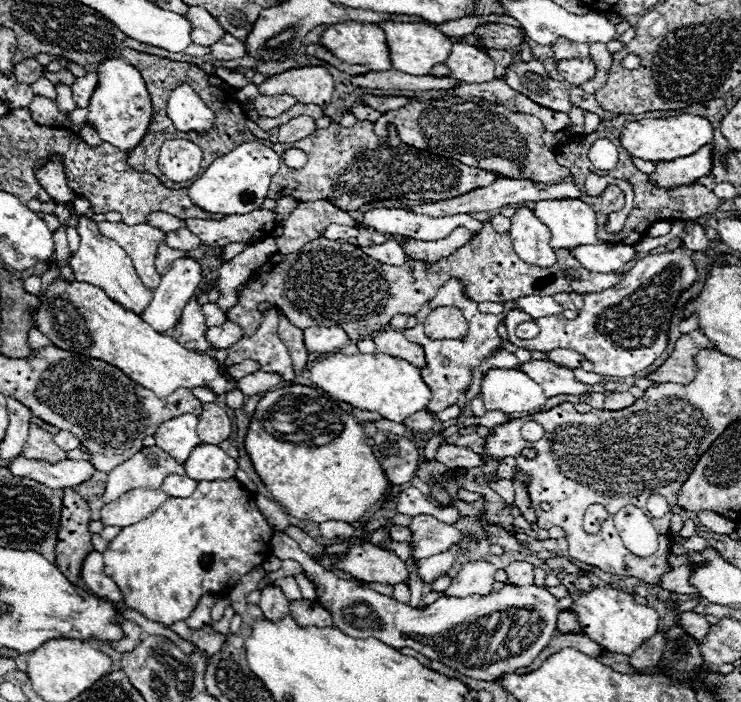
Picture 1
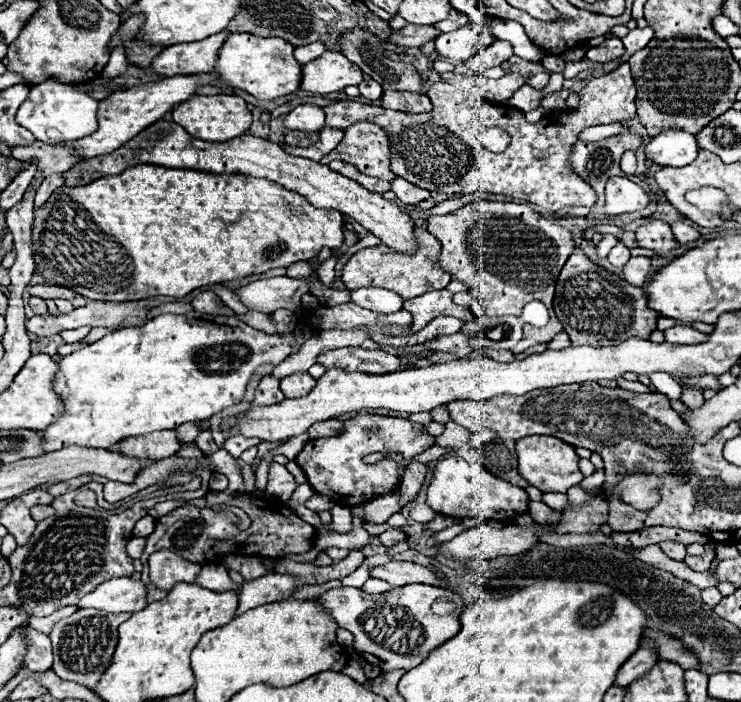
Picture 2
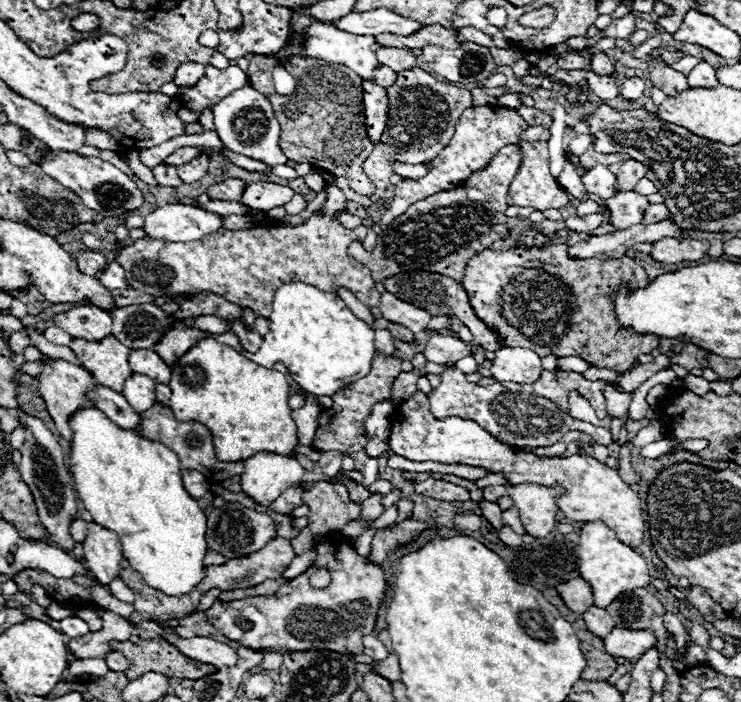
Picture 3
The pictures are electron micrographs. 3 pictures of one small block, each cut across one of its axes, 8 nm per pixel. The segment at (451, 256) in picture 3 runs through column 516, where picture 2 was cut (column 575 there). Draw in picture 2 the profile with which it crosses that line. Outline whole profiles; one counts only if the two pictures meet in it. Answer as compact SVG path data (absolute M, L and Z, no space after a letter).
M624 128L624 130L618 132L616 136L604 138L604 140L600 140L600 142L580 142L580 144L574 144L572 156L570 156L570 164L572 164L574 172L578 172L578 176L582 176L582 178L598 192L598 204L592 208L590 216L586 216L592 224L596 224L598 220L600 220L600 222L606 220L606 224L608 224L608 222L614 222L614 220L604 218L604 216L600 214L600 212L604 210L604 184L606 184L606 180L608 180L610 176L622 176L622 178L630 178L630 180L642 184L636 176L626 176L622 170L616 170L616 166L620 164L620 156L622 156L626 150L638 150L640 144L642 144L640 134L634 132L634 130L628 130L628 128Z

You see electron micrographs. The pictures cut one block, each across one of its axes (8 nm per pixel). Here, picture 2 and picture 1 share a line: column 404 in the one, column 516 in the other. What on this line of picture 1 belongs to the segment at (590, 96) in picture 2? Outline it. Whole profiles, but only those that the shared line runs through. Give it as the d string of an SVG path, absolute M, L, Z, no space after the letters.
M412 100L410 104L398 108L398 110L390 110L384 112L380 116L380 120L374 122L374 132L376 136L384 136L386 134L386 126L394 124L400 138L404 140L404 144L420 148L420 150L428 150L432 154L438 156L446 156L446 158L454 158L460 160L462 164L474 166L474 168L484 168L488 172L496 172L502 178L508 176L510 180L532 180L532 182L544 182L544 184L556 184L562 182L570 170L560 166L554 158L554 152L548 150L542 142L542 132L544 126L536 116L530 114L520 114L520 112L510 112L506 108L502 108L500 104L488 102L488 100L478 100L478 102L464 102L464 104L452 104L446 100Z

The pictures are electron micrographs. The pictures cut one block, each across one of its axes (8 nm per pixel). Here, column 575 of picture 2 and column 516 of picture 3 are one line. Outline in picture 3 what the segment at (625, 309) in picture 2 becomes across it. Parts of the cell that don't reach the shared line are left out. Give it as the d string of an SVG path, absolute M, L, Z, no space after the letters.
M566 244L548 246L544 250L490 250L486 248L472 260L468 260L468 268L464 272L464 290L468 292L470 304L476 310L476 316L484 320L488 326L496 328L506 344L520 344L522 348L532 348L540 358L548 354L562 356L582 356L598 368L612 368L618 372L626 372L636 366L636 358L640 354L650 354L660 338L646 334L640 336L632 332L632 328L622 328L616 320L612 296L618 292L622 284L632 288L646 288L648 276L642 266L638 266L632 258L624 256L622 260L572 260L566 254Z

